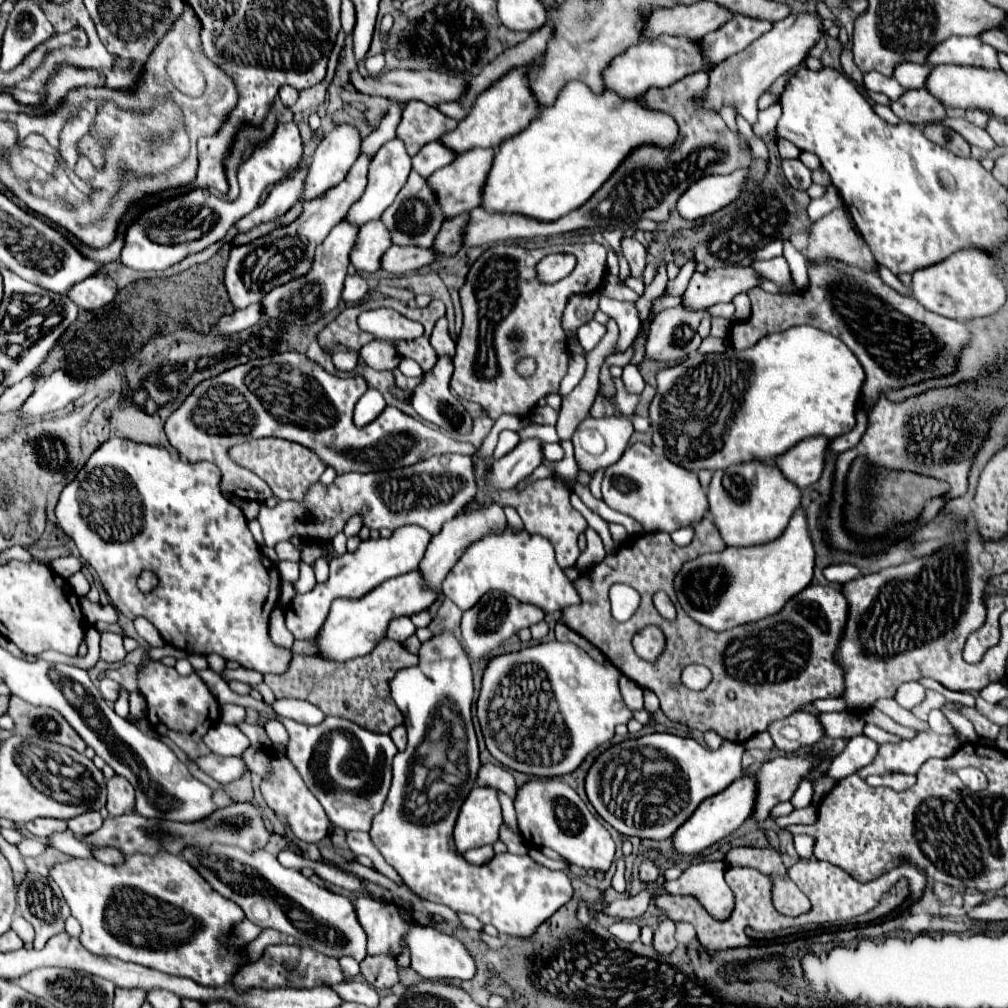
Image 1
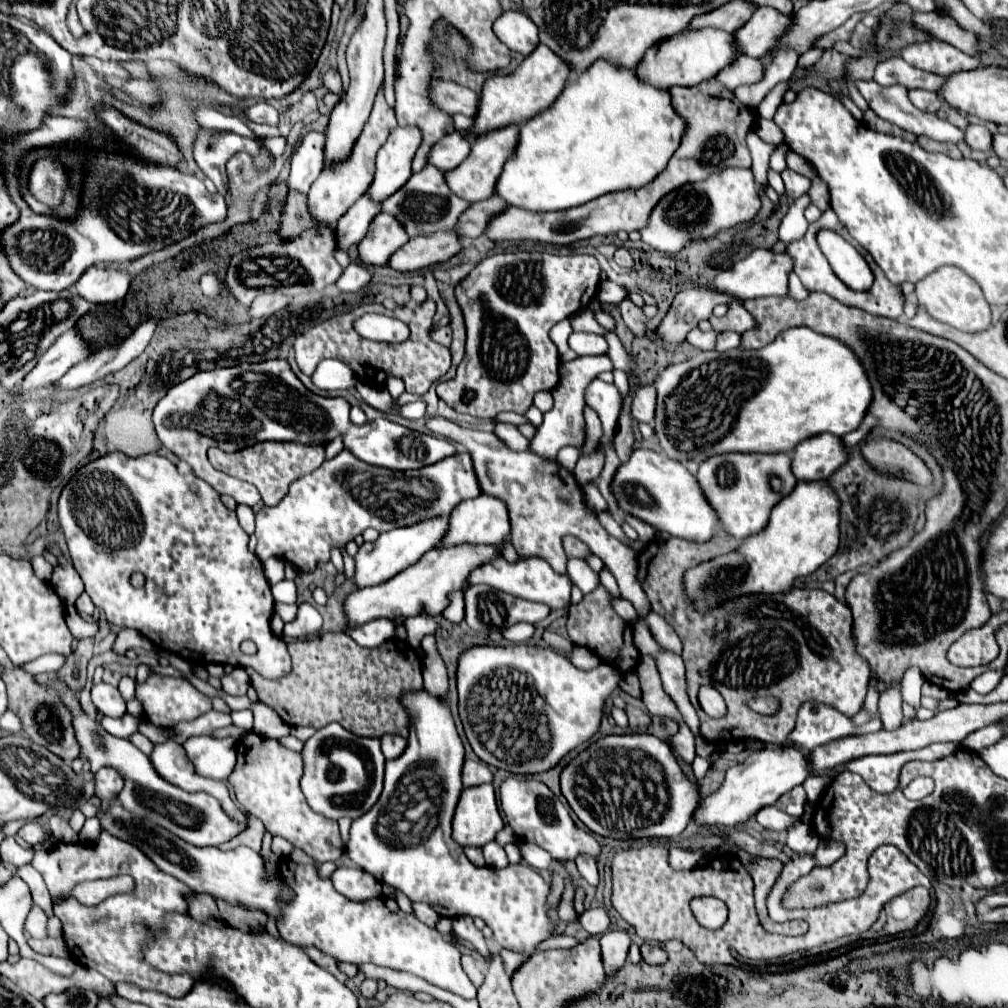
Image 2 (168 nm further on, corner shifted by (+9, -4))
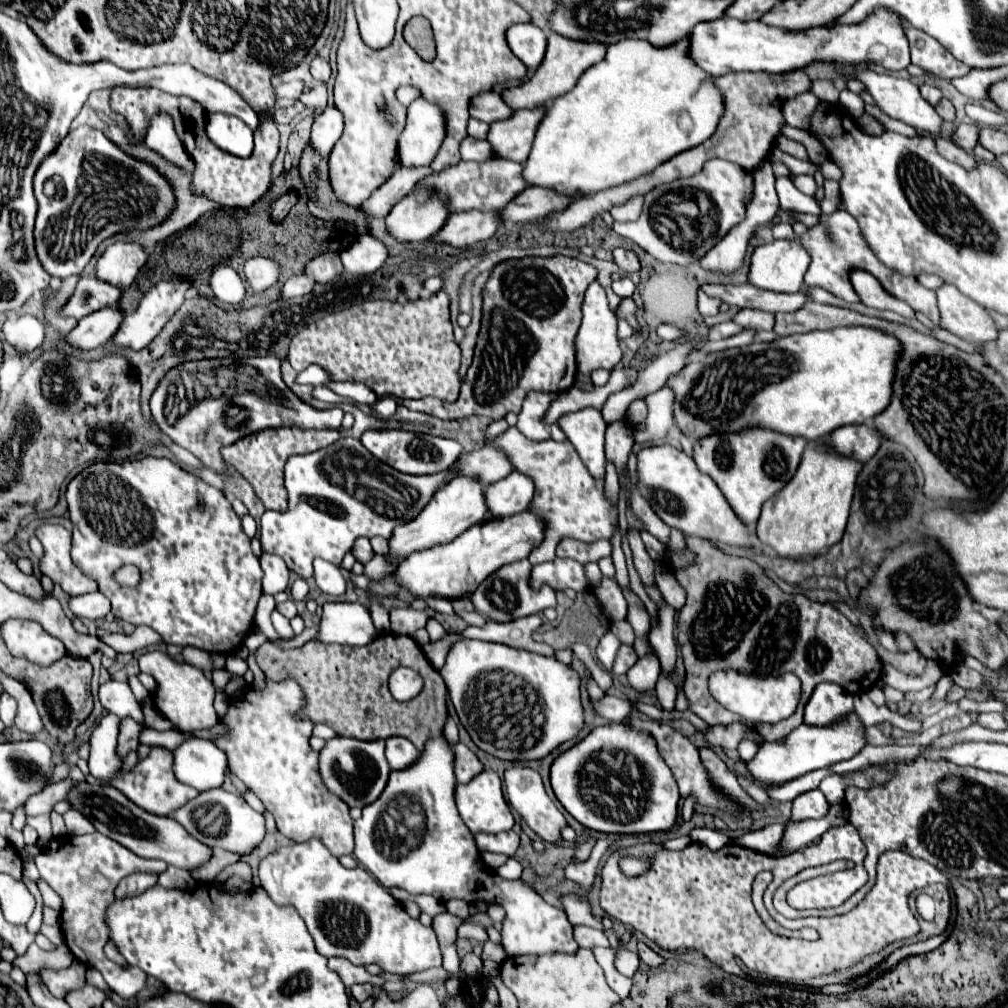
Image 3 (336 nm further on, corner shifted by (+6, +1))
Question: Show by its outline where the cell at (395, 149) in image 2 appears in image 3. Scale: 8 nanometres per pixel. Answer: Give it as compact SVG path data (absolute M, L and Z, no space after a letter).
M425 98L409 104L407 126L399 138L399 162L403 166L429 166L445 138L445 112Z

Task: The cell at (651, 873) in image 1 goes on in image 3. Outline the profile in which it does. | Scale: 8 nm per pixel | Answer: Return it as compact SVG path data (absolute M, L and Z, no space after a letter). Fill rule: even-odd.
M851 824L828 830L817 844L811 844L783 858L769 858L765 854L737 846L735 842L715 852L697 842L691 842L685 850L677 852L663 850L659 844L639 844L615 850L605 862L601 870L603 882L599 906L607 916L619 920L621 924L629 924L663 950L695 948L719 968L735 976L743 976L735 960L741 958L749 970L765 974L773 980L785 980L787 984L803 984L815 976L847 970L859 960L883 950L885 946L915 936L919 932L919 924L909 908L909 894L935 882L949 884L947 876L929 862L895 850L880 856L873 890L851 912L834 917L788 919L775 910L773 895L787 878L793 878L805 868L840 859L852 858L855 865L858 865L859 856L863 856L863 842ZM623 854L653 856L653 868L639 878L627 878L619 872L617 866L617 860ZM761 870L771 870L775 874L763 895L770 916L789 929L798 926L794 922L803 922L803 926L815 928L821 940L807 942L795 938L775 938L751 902L751 882Z

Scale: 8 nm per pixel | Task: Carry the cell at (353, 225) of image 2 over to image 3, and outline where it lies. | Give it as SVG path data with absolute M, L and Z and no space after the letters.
M401 166L395 170L395 174L379 188L373 192L369 200L365 200L361 206L369 218L375 216L387 216L389 210L403 198L407 196L423 178L435 174L431 166Z

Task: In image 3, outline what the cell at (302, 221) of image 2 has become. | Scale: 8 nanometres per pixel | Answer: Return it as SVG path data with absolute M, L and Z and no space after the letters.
M307 144L301 156L301 178L305 182L305 188L309 190L309 212L319 220L345 220L353 222L359 232L367 230L367 218L361 206L349 206L341 202L331 188L329 182L329 162L325 156L319 156L313 152L313 148Z

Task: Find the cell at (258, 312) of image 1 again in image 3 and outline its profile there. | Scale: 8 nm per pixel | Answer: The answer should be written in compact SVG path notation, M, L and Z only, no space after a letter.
M299 272L299 274L291 276L291 278L285 282L281 294L283 294L283 298L289 298L289 296L303 296L303 294L311 292L313 286L315 286L315 280L309 278L305 272Z

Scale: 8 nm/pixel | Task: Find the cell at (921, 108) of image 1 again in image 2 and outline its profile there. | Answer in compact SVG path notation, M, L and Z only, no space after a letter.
M914 89L908 95L910 95L912 105L922 109L922 111L926 111L926 113L936 113L940 109L940 105L942 105L942 99L938 97L938 93L932 93L932 91L918 91L918 89Z

